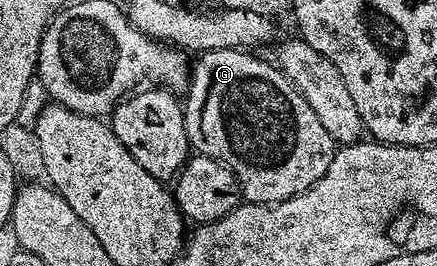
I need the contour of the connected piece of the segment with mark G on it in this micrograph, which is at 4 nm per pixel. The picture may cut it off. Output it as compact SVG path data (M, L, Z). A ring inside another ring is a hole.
M246 49L205 50L194 59L189 70L189 85L185 91L183 107L183 127L187 133L190 149L196 154L204 154L218 162L226 162L237 176L239 193L248 203L260 206L274 206L301 192L305 192L329 168L337 144L325 132L317 112L309 108L305 96L279 67L270 61L262 62L254 58L254 53Z

